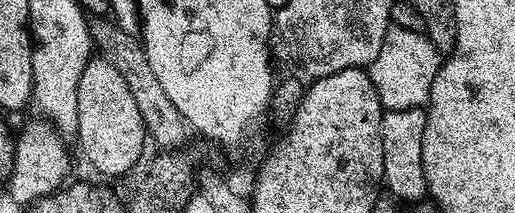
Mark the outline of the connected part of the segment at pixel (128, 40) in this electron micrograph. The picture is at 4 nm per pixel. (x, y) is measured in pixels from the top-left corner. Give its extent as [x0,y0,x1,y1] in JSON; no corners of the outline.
[89,18,191,150]

